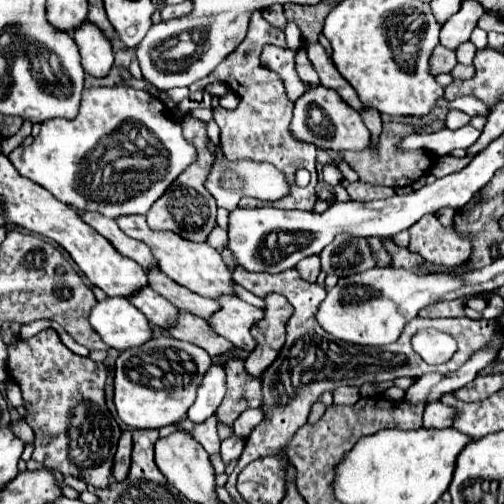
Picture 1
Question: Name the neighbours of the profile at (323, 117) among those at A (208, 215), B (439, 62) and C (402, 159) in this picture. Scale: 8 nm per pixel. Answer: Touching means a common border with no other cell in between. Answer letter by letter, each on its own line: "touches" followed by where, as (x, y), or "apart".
A: apart
B: apart
C: touches (356, 150)

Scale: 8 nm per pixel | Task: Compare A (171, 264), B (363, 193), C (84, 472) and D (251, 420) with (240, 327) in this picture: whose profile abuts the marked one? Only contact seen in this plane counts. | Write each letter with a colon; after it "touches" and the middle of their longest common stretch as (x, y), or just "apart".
A: touches (227, 294)
B: apart
C: apart
D: apart

